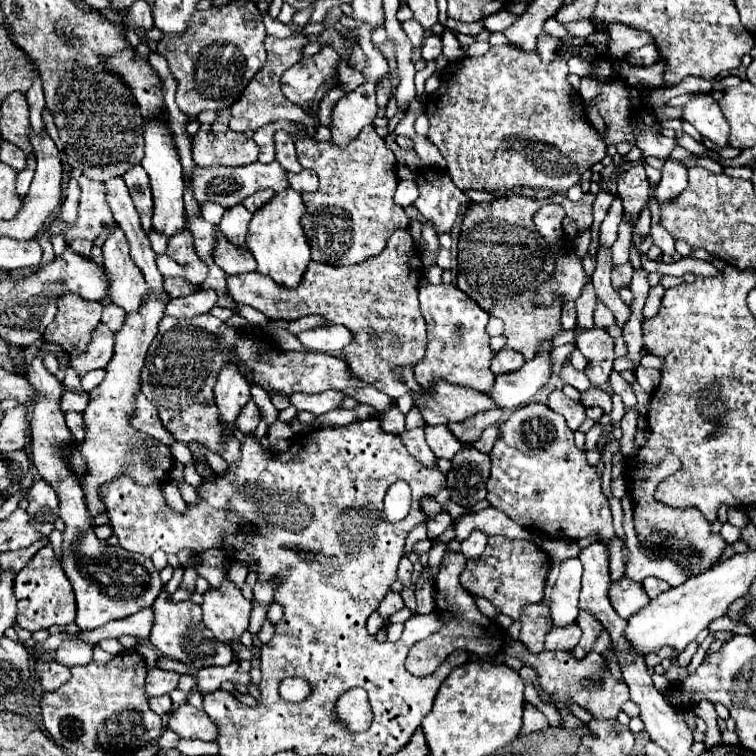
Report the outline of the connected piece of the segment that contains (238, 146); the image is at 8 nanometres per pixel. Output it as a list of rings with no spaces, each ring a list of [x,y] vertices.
[[[203,132],[193,136],[193,160],[197,166],[247,166],[257,160],[259,146],[237,132]]]

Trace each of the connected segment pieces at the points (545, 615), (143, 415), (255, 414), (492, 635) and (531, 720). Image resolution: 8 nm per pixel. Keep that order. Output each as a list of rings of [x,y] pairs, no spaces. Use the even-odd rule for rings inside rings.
[[[549,600],[529,604],[521,610],[521,636],[519,640],[531,654],[539,654],[545,650],[543,642],[547,632],[553,628],[549,620]]]
[[[143,392],[137,394],[137,412],[135,412],[135,418],[133,418],[131,424],[137,430],[141,430],[141,432],[145,432],[145,434],[149,434],[149,436],[165,442],[167,446],[171,446],[171,444],[177,442],[171,434],[167,434],[165,426],[161,426],[157,408],[143,396]]]
[[[251,400],[251,402],[247,402],[247,404],[243,406],[243,410],[241,410],[239,418],[237,418],[237,428],[239,428],[243,434],[253,434],[255,428],[257,428],[257,424],[259,424],[259,420],[261,420],[259,408],[257,408],[257,404]]]
[[[445,552],[439,572],[435,576],[435,604],[439,618],[443,622],[441,630],[431,634],[429,638],[421,640],[413,646],[411,660],[445,660],[451,652],[457,648],[467,648],[473,654],[485,654],[485,656],[497,656],[505,648],[505,632],[497,626],[495,620],[483,616],[475,604],[475,598],[463,590],[459,584],[459,574],[465,566],[465,556],[461,552]]]
[[[525,704],[521,736],[531,734],[531,732],[541,732],[541,730],[547,730],[547,728],[549,728],[549,722],[547,722],[545,714],[541,714],[539,708],[535,708],[531,704]]]

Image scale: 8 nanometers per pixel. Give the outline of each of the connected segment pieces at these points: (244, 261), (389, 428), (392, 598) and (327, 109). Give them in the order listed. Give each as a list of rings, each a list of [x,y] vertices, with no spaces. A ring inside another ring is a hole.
[[[217,232],[217,248],[215,248],[215,264],[225,270],[229,276],[245,274],[245,272],[255,272],[257,262],[253,262],[253,254],[249,254],[247,248],[237,248],[229,244],[221,232]]]
[[[397,408],[381,412],[379,422],[381,422],[385,432],[391,432],[391,434],[403,434],[405,432],[405,414],[399,412]]]
[[[389,590],[389,594],[385,594],[385,598],[381,600],[381,604],[379,604],[377,612],[381,614],[381,618],[383,618],[383,620],[387,620],[391,614],[395,614],[397,610],[401,610],[403,606],[405,606],[405,604],[403,604],[401,596],[399,596],[397,592]]]
[[[339,86],[331,88],[331,90],[325,94],[325,98],[321,100],[321,124],[329,126],[329,122],[331,122],[331,110],[333,110],[333,106],[337,104],[337,100],[339,100],[343,94],[345,94],[345,92],[343,92]]]

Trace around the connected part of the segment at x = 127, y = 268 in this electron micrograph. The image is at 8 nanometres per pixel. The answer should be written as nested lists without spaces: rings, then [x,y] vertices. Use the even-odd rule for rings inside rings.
[[[121,228],[107,238],[103,244],[103,258],[105,258],[105,272],[109,272],[109,298],[115,306],[123,308],[127,314],[139,310],[145,294],[149,288],[145,286],[145,278],[133,260],[129,258],[129,244],[125,242],[125,234]]]

